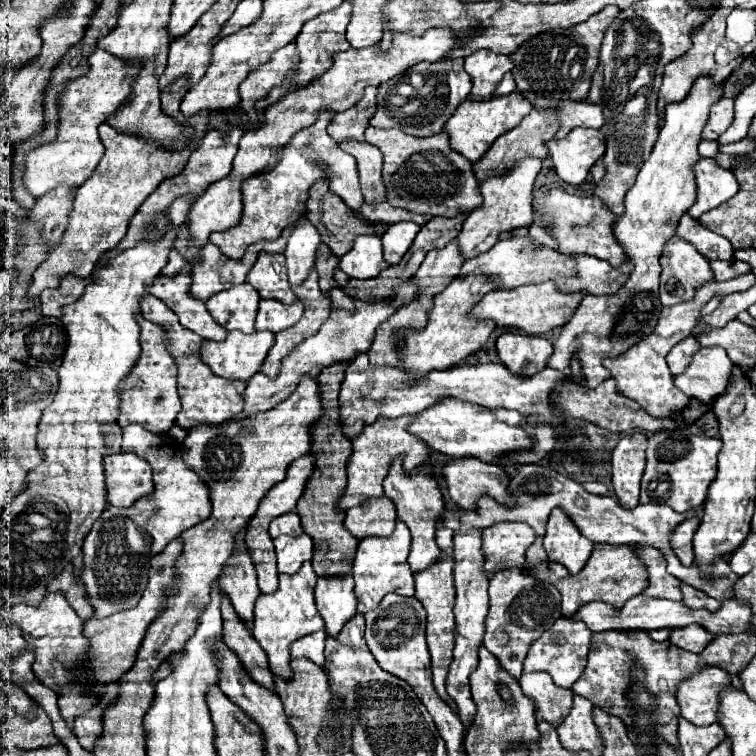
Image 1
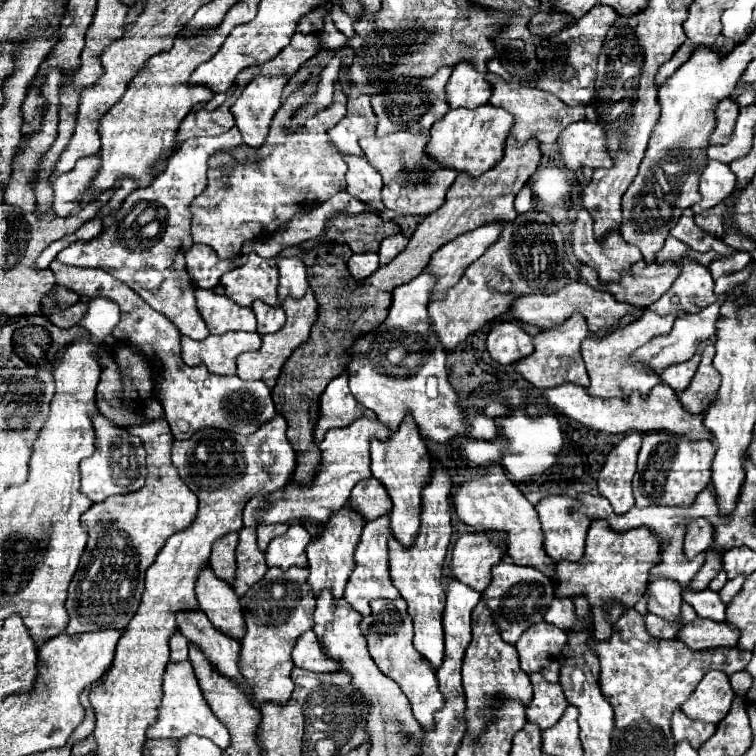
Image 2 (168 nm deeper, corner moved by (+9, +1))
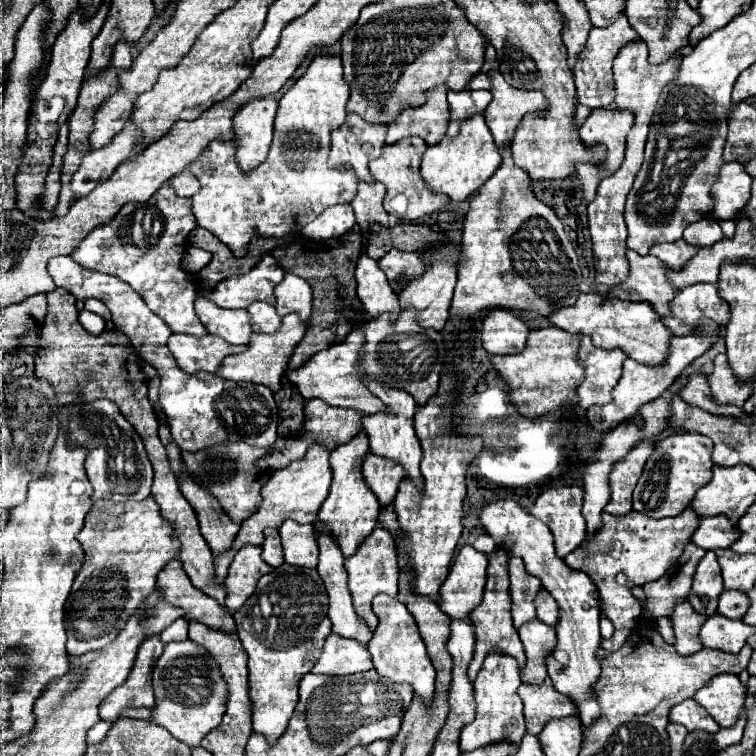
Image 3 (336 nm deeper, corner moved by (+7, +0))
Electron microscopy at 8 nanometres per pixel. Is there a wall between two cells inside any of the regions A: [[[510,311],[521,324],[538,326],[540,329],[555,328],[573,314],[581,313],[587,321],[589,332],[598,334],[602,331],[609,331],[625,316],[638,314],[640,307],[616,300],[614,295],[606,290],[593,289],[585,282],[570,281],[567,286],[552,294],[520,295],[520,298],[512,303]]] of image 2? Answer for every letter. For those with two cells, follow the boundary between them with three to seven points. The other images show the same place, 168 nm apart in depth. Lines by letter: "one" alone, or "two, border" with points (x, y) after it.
A: one

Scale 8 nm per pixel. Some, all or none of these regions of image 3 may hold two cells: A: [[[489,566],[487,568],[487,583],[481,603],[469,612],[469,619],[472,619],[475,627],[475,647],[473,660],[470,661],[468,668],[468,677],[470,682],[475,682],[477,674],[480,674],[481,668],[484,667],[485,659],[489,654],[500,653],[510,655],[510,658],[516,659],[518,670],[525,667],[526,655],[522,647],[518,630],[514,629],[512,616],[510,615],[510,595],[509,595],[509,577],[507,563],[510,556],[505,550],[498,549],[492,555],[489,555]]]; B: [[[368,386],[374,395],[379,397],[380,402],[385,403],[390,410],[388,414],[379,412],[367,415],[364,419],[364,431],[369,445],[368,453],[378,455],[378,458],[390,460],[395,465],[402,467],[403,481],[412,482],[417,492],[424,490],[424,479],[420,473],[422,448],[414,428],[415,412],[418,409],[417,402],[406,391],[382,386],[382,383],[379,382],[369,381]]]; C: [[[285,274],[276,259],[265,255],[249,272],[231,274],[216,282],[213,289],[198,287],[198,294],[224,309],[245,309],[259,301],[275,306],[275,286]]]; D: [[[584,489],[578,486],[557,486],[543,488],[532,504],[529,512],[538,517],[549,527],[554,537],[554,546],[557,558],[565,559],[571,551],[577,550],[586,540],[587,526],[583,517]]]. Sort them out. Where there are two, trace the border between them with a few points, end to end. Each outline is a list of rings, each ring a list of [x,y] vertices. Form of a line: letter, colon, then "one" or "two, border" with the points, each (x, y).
A: one
B: one
C: one
D: one

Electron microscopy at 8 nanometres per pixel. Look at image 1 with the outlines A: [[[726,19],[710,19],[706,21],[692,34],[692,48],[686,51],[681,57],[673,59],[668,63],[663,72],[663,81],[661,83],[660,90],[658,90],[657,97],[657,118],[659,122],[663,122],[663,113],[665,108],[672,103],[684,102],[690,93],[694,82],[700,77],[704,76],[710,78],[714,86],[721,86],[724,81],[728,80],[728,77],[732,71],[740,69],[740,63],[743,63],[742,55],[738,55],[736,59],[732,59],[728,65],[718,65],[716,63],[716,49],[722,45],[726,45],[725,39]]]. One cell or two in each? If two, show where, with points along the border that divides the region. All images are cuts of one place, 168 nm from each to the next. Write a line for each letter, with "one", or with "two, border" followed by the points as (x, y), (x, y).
A: one

